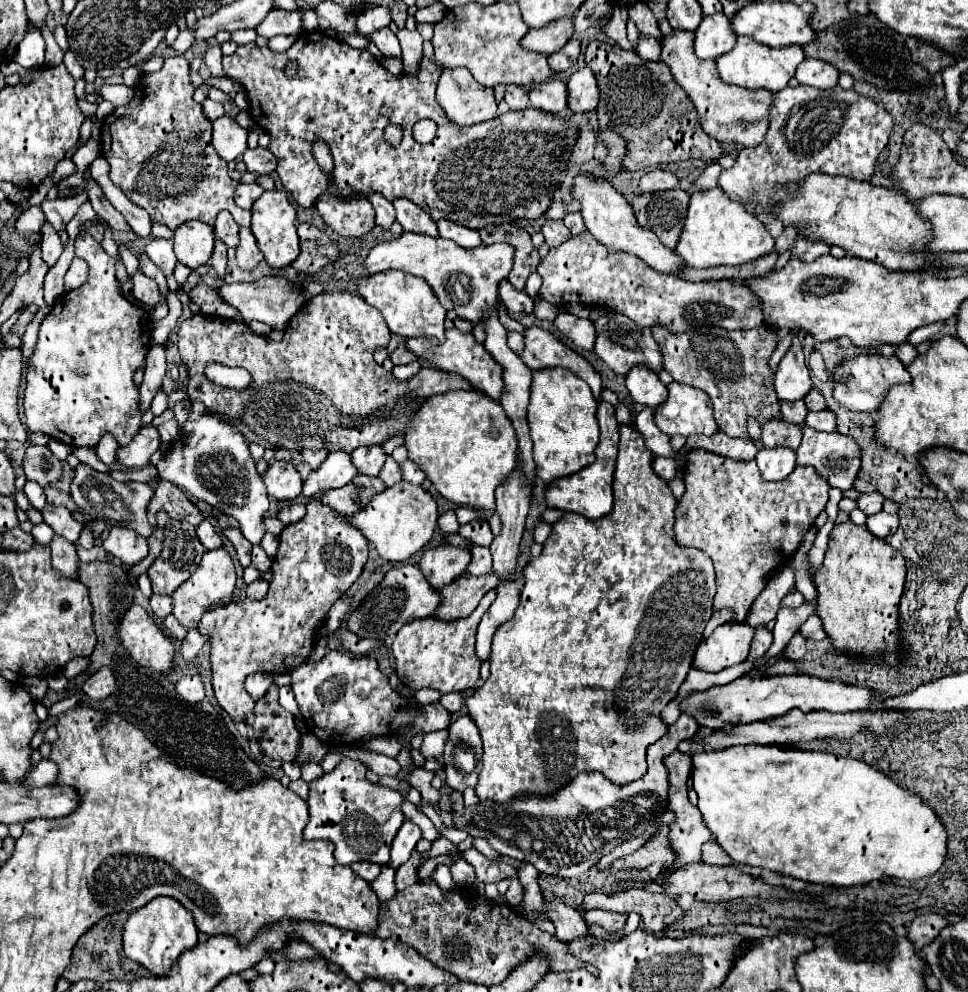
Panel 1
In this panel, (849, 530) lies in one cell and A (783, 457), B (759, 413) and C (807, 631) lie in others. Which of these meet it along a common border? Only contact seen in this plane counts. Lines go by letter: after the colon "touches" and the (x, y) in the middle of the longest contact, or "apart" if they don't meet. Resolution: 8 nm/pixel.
A: apart
B: apart
C: touches (822, 624)

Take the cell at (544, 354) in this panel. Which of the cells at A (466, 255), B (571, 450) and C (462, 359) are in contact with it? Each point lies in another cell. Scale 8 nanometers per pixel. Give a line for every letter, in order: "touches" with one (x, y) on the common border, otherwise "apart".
A: touches (525, 364)
B: touches (575, 375)
C: apart

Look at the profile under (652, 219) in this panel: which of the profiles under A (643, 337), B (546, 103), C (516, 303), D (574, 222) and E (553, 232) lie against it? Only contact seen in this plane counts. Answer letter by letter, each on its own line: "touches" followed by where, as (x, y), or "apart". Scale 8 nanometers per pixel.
A: apart
B: apart
C: apart
D: apart
E: apart

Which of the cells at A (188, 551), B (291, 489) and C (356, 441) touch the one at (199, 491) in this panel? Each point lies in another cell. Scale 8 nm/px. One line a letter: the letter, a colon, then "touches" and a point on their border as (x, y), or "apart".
A: apart
B: touches (264, 485)
C: touches (212, 413)

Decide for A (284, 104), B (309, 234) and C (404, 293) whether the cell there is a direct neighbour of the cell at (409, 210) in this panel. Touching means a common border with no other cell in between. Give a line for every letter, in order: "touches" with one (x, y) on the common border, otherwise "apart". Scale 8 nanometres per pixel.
A: touches (416, 204)
B: apart
C: apart

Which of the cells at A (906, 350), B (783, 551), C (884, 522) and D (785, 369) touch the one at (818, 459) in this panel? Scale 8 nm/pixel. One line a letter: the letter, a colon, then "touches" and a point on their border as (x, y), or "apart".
A: apart
B: touches (817, 472)
C: apart
D: apart

